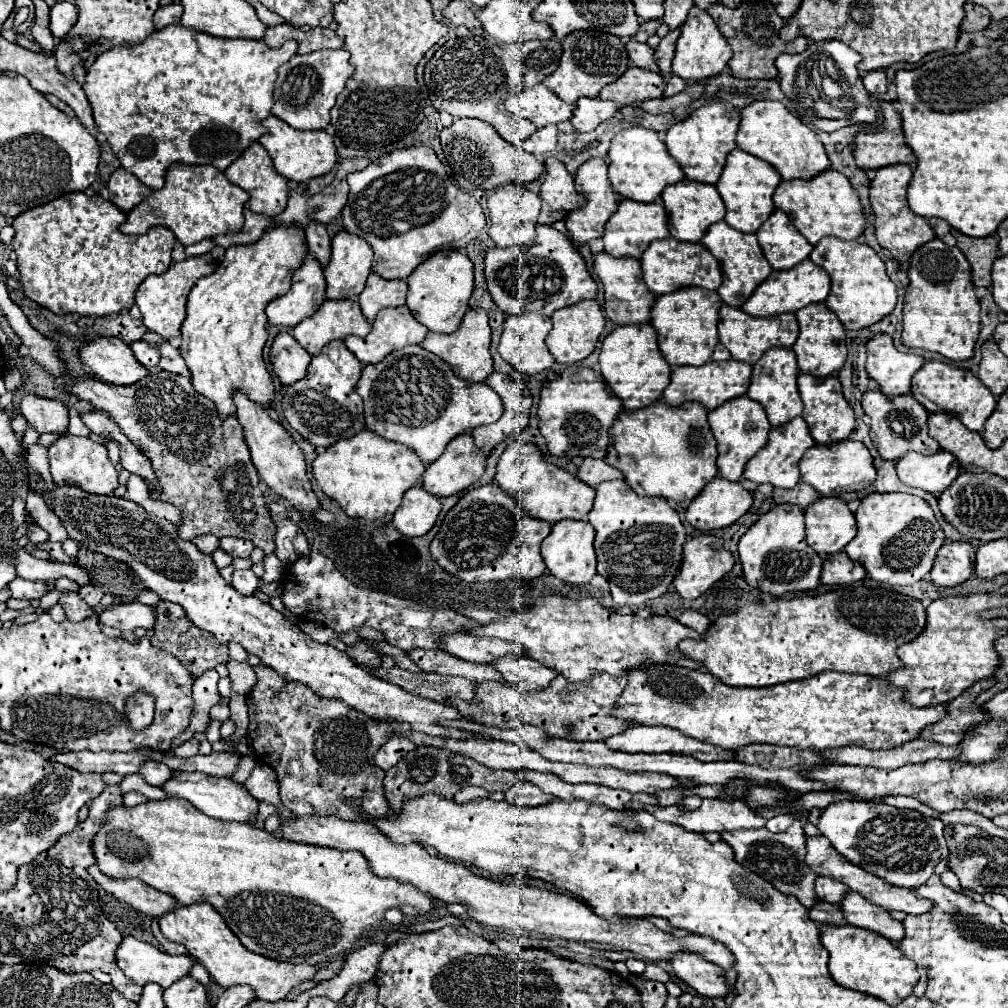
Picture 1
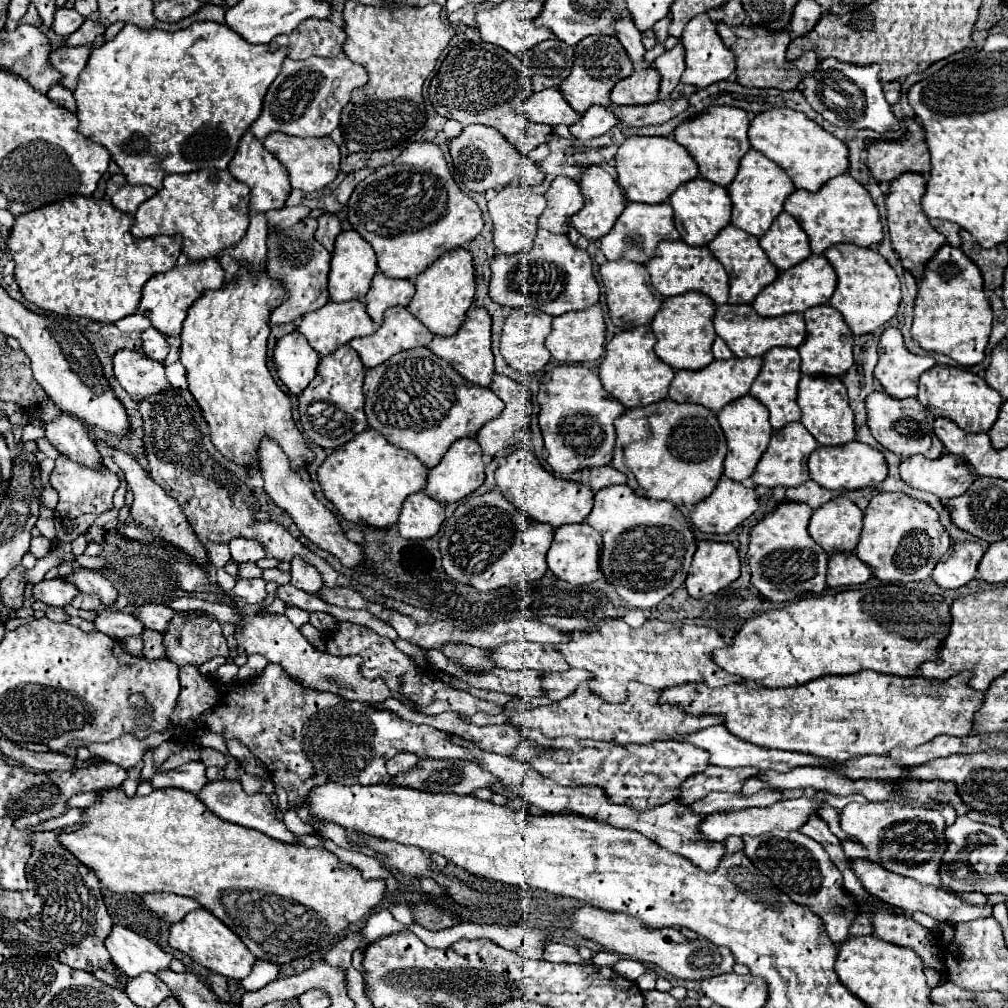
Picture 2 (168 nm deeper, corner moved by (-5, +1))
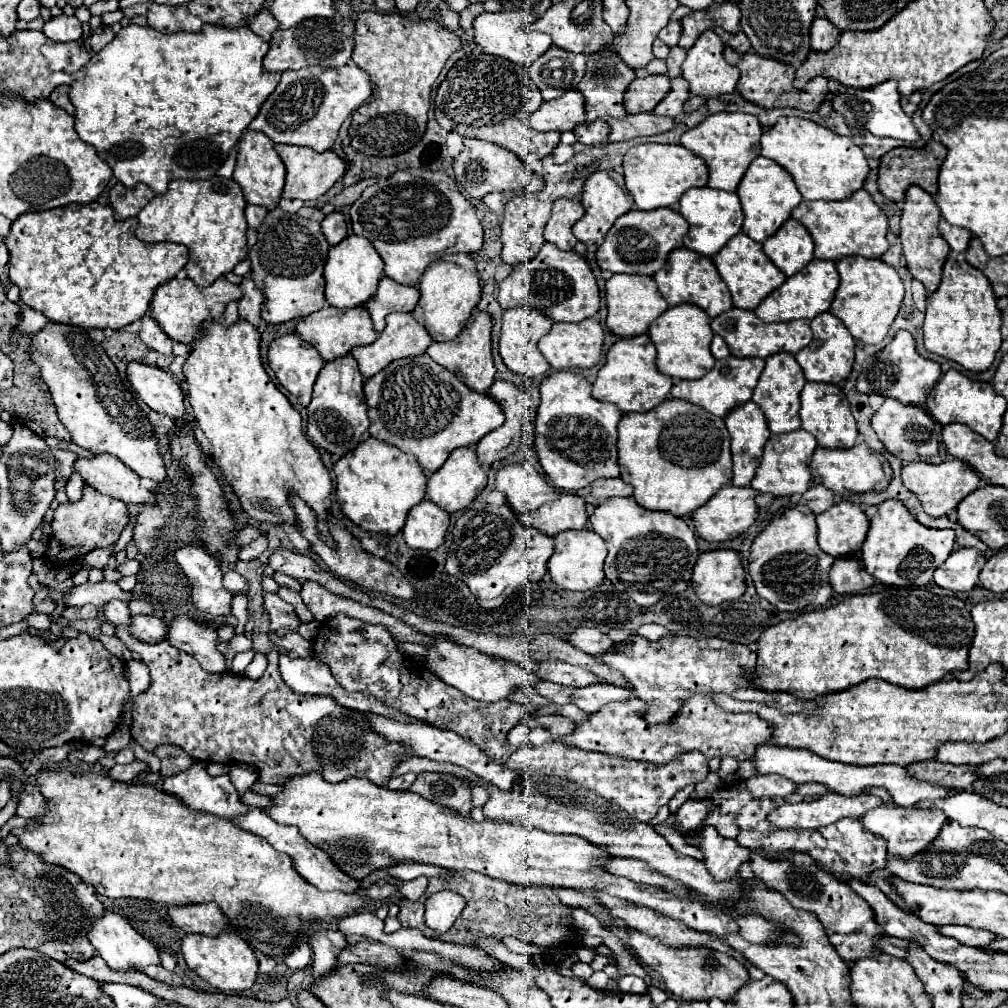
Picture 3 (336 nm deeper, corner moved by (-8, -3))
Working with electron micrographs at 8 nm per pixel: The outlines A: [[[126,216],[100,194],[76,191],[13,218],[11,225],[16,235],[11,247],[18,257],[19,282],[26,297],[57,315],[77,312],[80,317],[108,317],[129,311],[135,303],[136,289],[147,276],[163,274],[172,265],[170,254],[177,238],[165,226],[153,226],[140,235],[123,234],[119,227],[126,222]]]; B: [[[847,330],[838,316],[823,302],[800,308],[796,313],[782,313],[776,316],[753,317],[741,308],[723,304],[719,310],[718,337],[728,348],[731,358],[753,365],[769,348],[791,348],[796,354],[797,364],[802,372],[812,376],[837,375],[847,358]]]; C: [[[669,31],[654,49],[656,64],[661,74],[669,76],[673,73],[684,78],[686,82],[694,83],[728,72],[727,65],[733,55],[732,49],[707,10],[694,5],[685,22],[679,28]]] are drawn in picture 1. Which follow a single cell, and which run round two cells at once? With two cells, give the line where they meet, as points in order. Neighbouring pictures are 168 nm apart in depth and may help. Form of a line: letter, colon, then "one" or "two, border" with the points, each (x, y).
A: one
B: two, border (795, 313), (798, 332), (791, 348)
C: two, border (679, 28), (680, 33), (675, 42), (674, 55), (670, 64), (671, 72)

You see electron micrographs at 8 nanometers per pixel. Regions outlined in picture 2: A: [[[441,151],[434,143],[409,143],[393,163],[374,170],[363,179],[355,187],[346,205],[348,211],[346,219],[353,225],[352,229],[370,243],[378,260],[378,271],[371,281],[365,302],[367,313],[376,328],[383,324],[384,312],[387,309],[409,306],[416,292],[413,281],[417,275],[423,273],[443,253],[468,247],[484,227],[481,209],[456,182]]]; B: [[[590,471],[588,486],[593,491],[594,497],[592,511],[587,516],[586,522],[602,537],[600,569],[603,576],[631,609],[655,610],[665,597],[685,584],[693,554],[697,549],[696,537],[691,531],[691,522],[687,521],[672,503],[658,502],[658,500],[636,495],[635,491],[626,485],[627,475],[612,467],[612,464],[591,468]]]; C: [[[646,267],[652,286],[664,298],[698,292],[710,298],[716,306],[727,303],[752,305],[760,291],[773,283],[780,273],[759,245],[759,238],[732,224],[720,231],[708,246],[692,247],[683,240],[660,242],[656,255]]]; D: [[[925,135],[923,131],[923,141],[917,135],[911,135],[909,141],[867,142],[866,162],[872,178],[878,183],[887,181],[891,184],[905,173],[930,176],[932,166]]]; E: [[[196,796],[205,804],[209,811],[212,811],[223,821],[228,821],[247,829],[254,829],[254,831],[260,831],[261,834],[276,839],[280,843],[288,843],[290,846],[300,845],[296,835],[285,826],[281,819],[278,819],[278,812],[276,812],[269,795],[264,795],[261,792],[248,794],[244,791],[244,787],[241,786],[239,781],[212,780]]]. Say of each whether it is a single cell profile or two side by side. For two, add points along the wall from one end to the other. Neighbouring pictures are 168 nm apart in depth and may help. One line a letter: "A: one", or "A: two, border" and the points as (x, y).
A: two, border (378, 271), (380, 270), (393, 278), (410, 279), (412, 281)
B: two, border (625, 484), (605, 486), (594, 493)
C: two, border (708, 246), (707, 248), (728, 275), (728, 302)
D: one
E: one

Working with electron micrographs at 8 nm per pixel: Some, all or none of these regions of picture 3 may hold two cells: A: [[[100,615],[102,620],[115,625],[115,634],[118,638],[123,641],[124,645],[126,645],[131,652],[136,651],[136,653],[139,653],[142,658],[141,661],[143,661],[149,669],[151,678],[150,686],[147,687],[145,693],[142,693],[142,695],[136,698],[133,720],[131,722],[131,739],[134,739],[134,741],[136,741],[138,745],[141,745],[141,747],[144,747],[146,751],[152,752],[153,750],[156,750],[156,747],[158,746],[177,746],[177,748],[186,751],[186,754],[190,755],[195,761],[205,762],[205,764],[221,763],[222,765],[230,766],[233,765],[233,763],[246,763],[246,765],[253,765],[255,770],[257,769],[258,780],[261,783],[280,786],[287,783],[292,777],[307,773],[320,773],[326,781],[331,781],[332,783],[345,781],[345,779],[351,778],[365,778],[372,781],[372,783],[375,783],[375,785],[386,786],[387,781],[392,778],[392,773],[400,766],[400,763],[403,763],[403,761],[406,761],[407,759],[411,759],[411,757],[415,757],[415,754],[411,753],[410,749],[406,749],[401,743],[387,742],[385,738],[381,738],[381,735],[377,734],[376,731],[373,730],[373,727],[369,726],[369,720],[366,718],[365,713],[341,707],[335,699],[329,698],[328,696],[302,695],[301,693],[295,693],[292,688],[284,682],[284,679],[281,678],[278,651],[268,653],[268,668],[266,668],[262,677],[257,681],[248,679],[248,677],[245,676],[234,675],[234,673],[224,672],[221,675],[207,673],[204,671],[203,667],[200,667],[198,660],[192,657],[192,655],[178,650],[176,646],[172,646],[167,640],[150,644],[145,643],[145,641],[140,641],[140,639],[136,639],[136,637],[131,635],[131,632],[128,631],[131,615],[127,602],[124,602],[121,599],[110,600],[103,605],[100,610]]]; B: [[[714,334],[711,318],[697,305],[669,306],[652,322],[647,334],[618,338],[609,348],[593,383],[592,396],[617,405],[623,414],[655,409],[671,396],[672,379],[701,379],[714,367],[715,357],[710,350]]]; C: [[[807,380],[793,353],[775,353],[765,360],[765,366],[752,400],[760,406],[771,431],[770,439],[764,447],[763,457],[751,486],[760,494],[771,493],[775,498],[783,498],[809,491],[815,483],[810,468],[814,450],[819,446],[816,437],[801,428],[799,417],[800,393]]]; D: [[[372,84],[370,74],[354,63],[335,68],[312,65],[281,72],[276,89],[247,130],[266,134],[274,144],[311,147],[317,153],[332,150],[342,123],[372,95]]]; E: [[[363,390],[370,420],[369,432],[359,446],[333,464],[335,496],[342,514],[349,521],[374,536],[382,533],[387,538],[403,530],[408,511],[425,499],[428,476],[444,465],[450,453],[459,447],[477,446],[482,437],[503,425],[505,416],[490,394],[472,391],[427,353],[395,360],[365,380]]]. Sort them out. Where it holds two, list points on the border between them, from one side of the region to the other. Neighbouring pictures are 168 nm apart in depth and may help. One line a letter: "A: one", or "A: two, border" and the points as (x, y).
A: one
B: two, border (647, 334), (656, 352), (655, 366), (661, 372), (673, 378)
C: two, border (801, 428), (789, 432), (771, 434)
D: one
E: two, border (368, 435), (380, 438), (393, 446), (397, 446), (403, 452), (411, 454), (427, 476)

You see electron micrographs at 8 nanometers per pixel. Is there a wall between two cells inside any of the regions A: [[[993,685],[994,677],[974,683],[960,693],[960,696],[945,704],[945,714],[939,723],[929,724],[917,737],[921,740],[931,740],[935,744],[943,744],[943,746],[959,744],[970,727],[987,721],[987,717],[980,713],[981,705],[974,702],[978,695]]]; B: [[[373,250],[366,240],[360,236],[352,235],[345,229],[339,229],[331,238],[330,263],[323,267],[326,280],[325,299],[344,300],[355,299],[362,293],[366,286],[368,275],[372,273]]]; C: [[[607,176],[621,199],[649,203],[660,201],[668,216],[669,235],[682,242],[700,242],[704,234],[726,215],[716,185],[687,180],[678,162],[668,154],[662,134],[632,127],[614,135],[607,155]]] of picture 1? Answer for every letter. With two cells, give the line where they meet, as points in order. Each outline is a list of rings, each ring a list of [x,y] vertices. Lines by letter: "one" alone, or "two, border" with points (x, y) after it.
A: one
B: one
C: two, border (684, 179), (668, 185), (661, 192), (660, 200)

